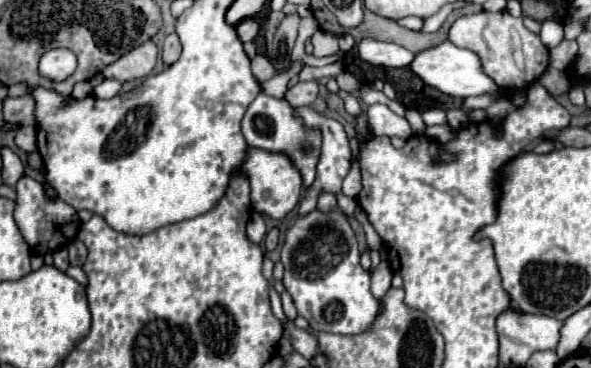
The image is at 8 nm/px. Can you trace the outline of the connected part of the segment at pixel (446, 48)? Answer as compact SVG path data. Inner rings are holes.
M444 42L436 48L424 50L420 54L416 54L414 62L410 64L410 68L432 88L448 94L448 96L456 96L456 98L468 98L468 96L480 96L480 94L492 94L494 100L502 100L508 98L508 92L500 86L496 86L496 82L492 78L488 78L488 74L484 74L482 70L482 62L480 56L472 50L466 48L458 48L452 42Z

